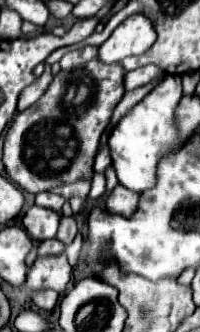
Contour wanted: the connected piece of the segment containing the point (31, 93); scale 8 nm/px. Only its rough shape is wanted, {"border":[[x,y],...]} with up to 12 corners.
{"border":[[51,66],[23,90],[17,110],[33,106],[49,88],[53,76]]}

